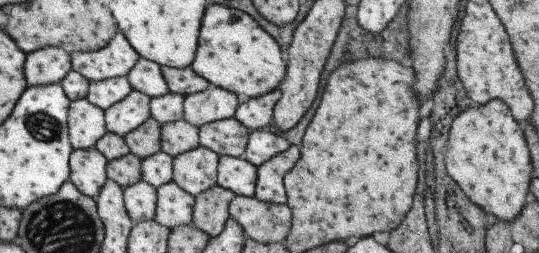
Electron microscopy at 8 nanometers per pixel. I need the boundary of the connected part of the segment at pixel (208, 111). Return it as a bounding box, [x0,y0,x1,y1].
[183,84,240,127]

